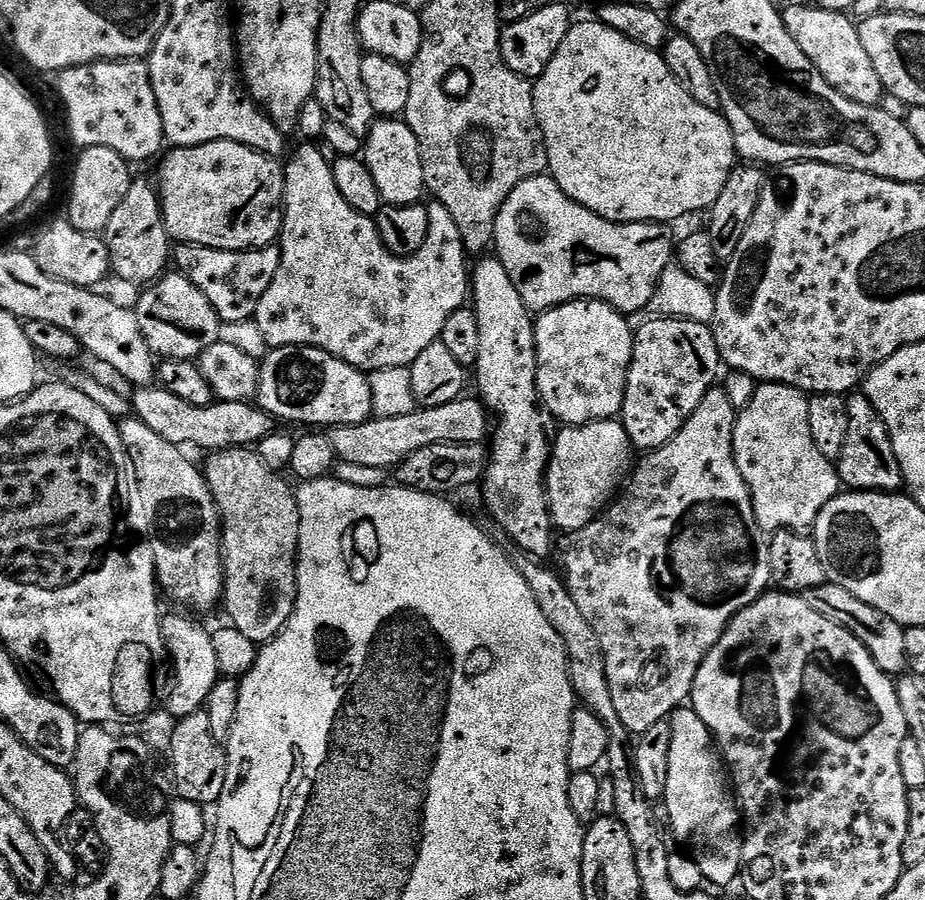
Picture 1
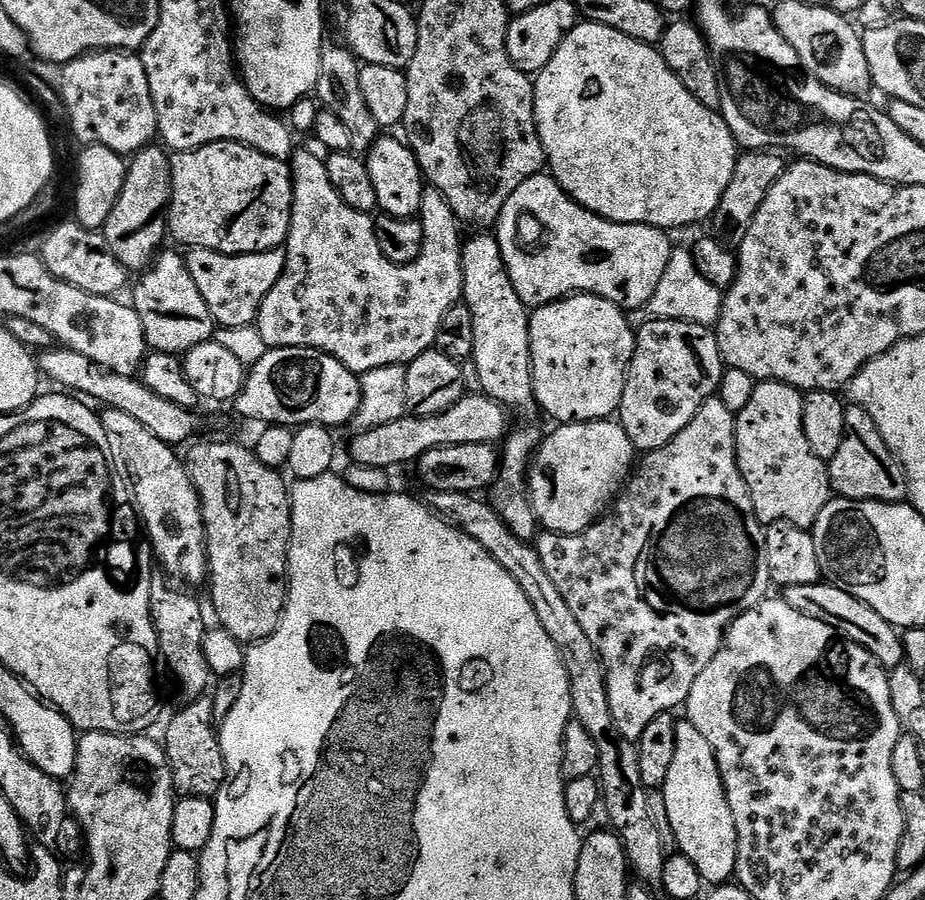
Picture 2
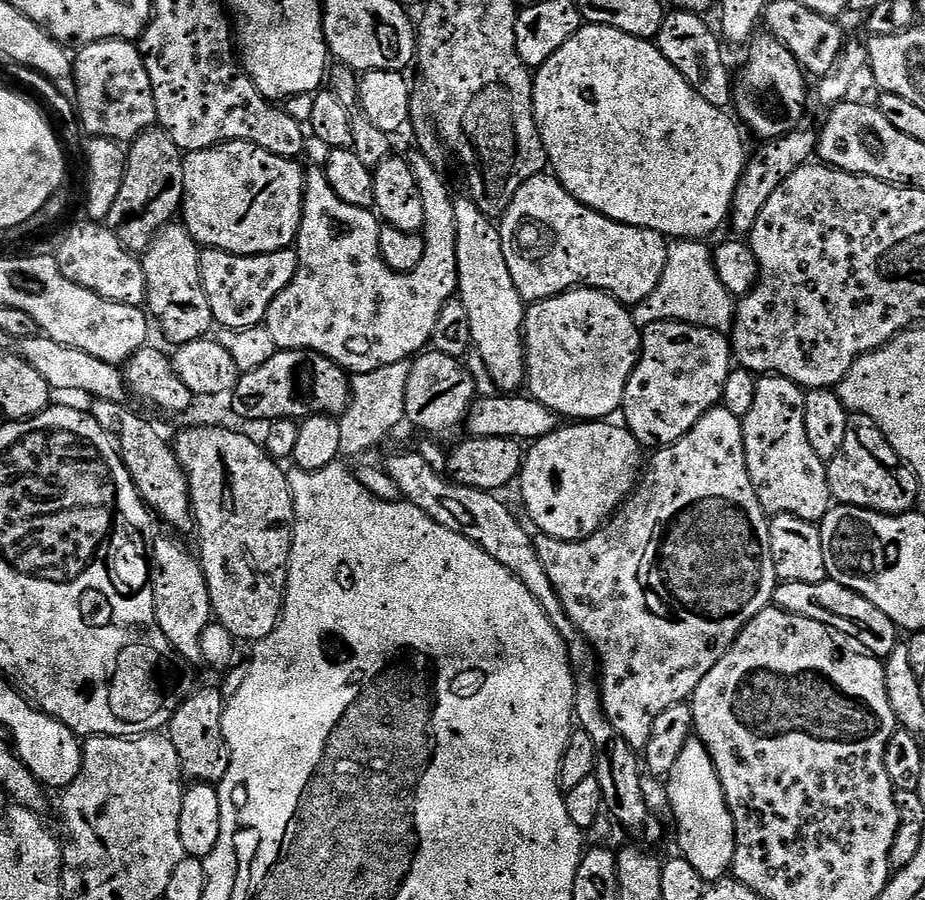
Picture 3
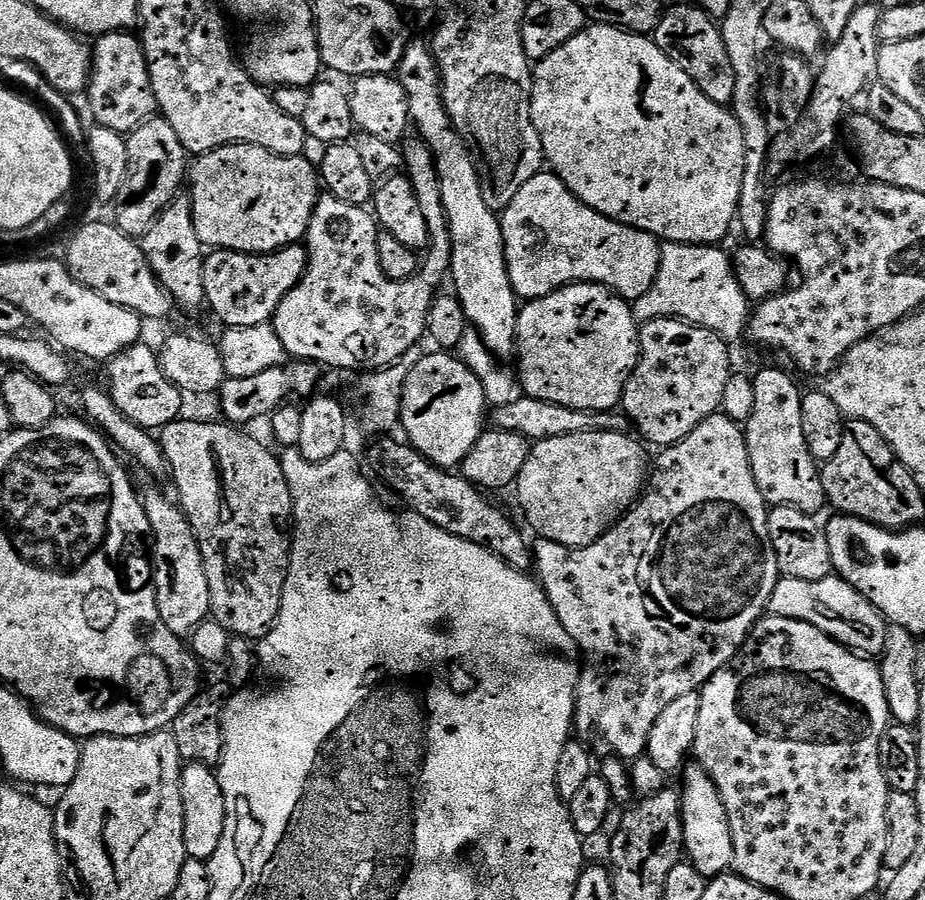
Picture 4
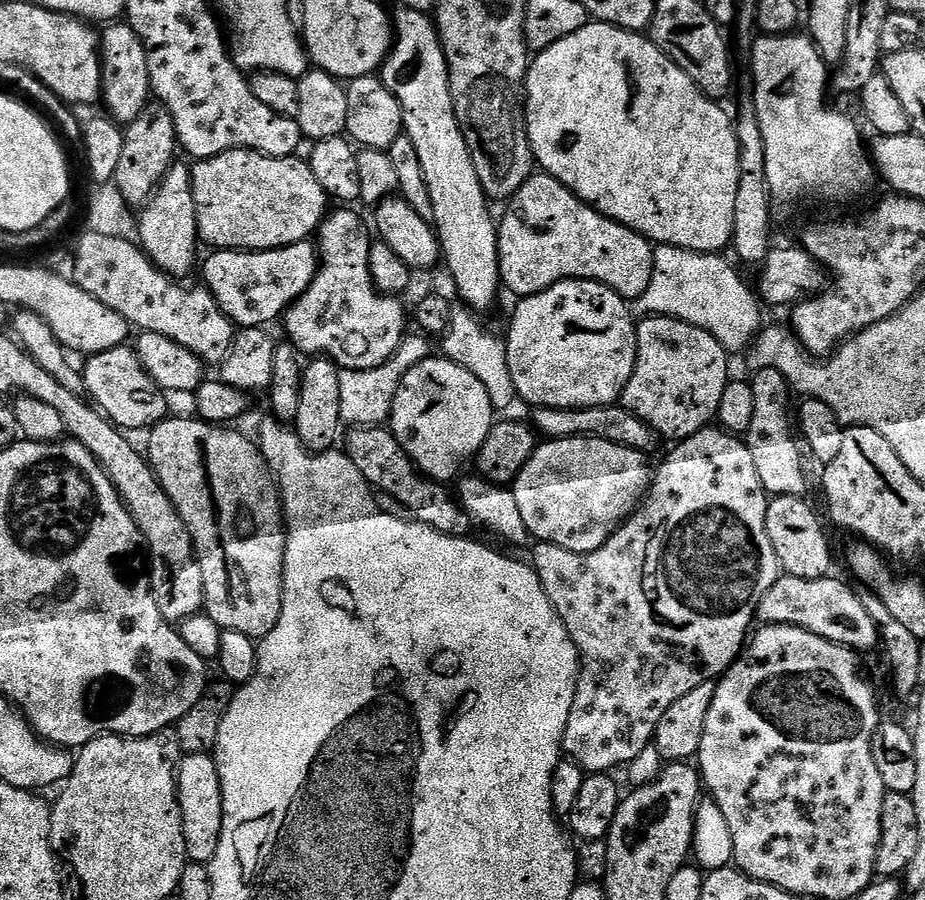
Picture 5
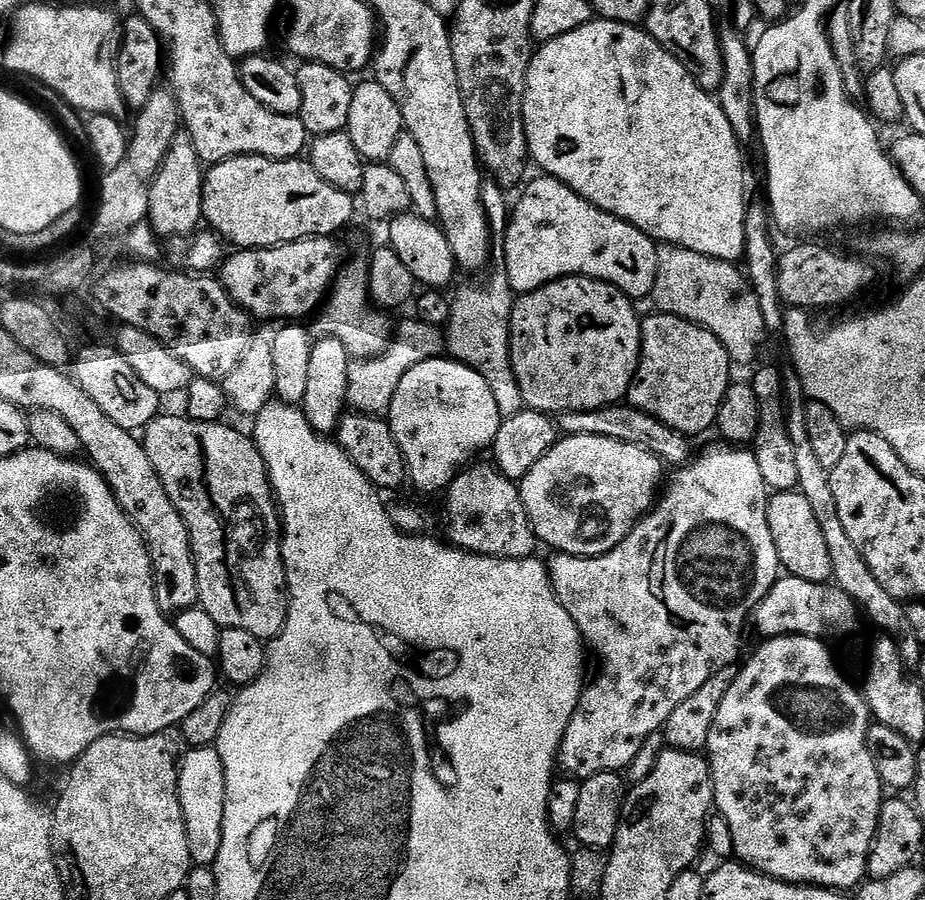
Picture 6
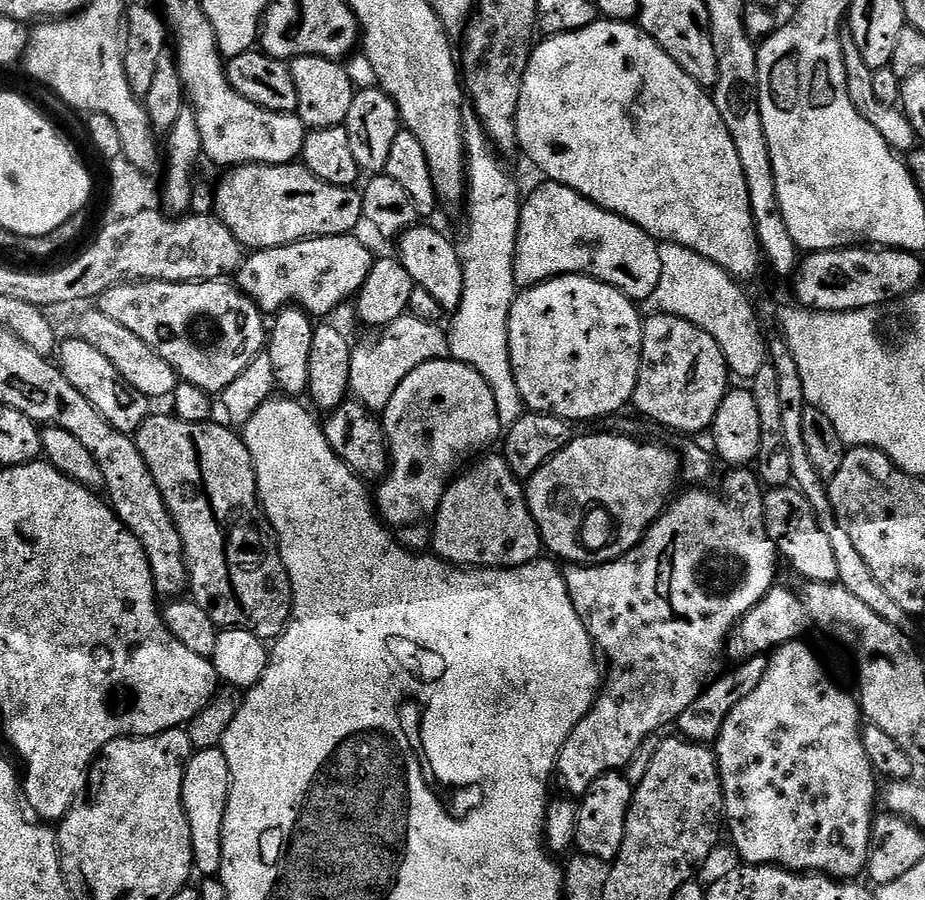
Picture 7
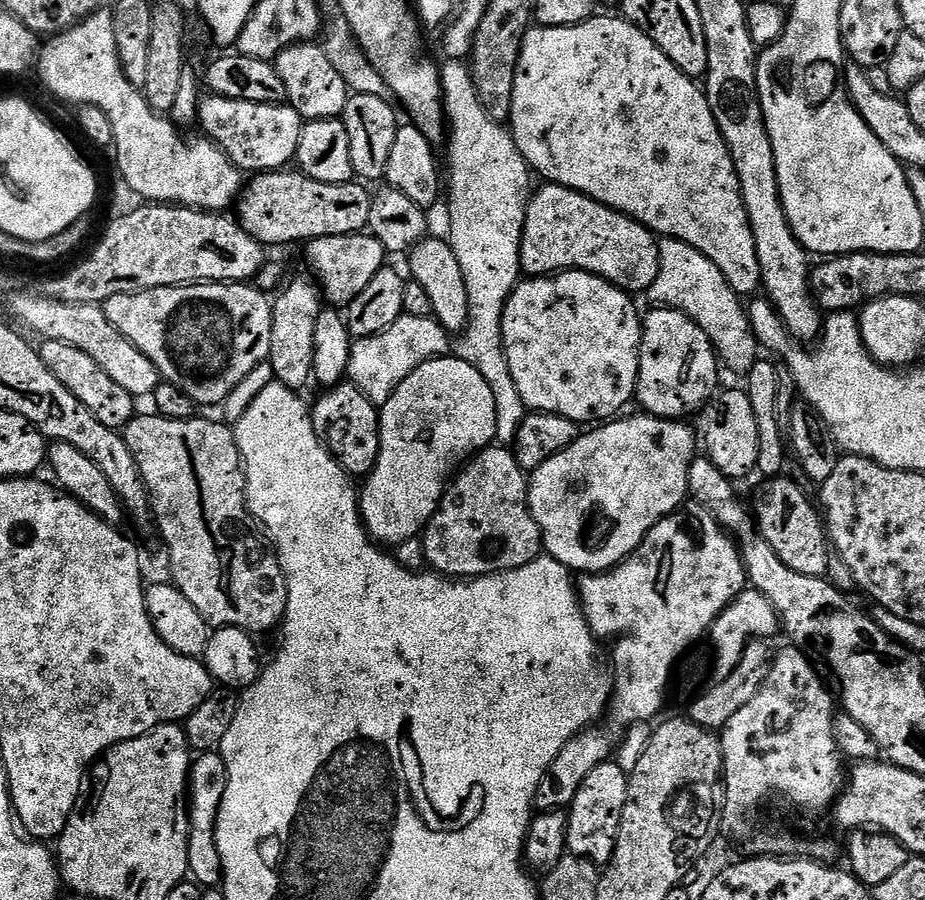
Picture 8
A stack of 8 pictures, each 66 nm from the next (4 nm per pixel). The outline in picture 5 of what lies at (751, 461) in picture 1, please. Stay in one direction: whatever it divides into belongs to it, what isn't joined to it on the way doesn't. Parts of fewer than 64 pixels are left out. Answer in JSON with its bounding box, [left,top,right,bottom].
[746,370,810,497]

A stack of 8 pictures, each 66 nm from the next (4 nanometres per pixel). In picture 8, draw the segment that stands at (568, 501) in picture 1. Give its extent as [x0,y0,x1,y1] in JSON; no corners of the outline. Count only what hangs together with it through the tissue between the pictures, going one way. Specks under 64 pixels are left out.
[528,415,698,574]

